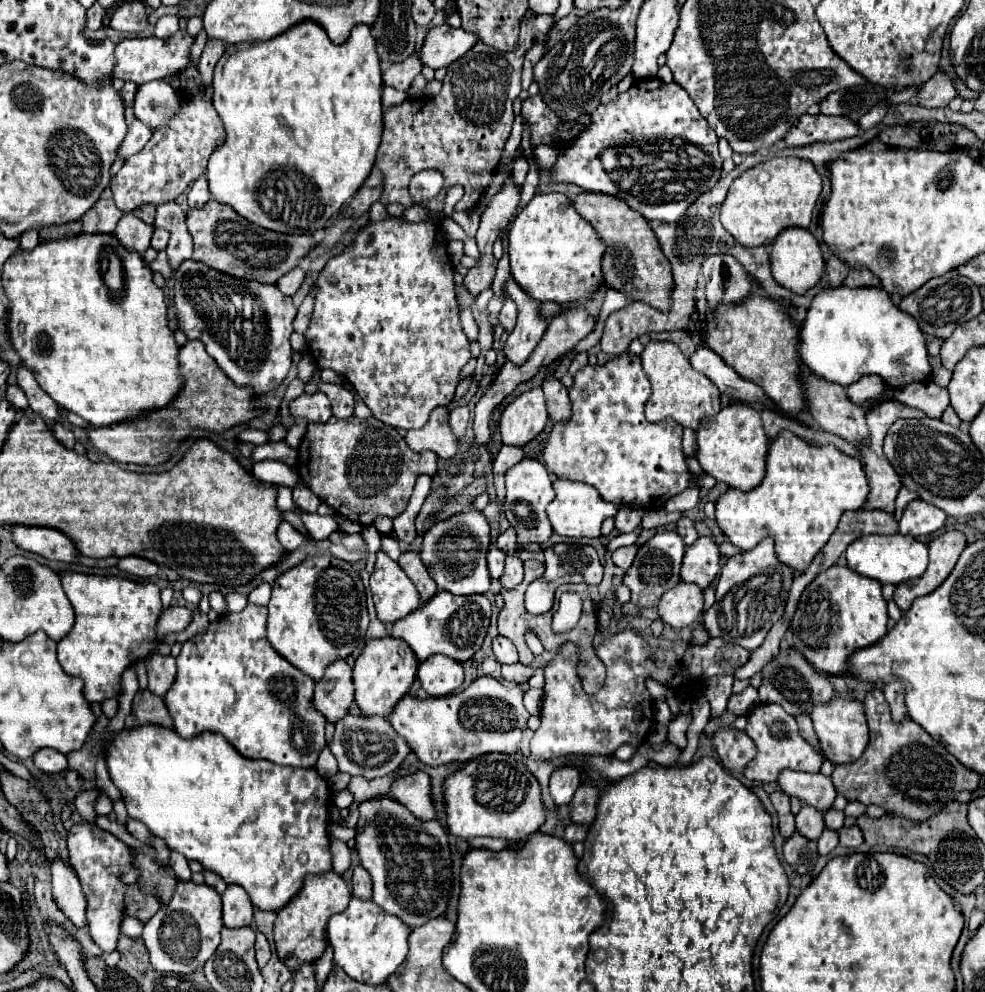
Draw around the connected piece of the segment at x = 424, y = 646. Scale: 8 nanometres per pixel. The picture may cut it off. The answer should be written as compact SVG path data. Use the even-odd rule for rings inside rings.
M437 592L427 606L417 608L403 620L393 624L391 636L405 640L423 662L433 654L451 656L457 662L467 662L481 648L491 620L491 602L485 594L455 596L451 592Z

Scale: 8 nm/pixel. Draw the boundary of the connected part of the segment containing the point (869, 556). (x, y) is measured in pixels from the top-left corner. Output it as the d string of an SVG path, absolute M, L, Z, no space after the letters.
M891 534L891 536L865 536L863 540L855 540L847 548L847 566L861 576L873 578L881 584L901 584L905 580L913 580L923 576L927 570L927 546L913 536Z

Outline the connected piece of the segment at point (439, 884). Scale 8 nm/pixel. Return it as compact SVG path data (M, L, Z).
M389 796L375 798L361 802L359 806L361 818L357 822L357 852L361 858L361 866L371 874L373 878L373 902L379 904L385 912L399 916L409 928L423 926L431 918L439 918L445 914L449 906L449 896L453 888L453 870L451 870L451 848L449 838L439 820L431 822L419 822L407 808L403 808L399 802L391 800Z

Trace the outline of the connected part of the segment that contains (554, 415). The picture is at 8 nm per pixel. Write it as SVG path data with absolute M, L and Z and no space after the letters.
M549 378L549 380L543 382L543 392L547 396L549 420L553 424L565 424L571 416L571 404L569 404L567 388L559 380Z

